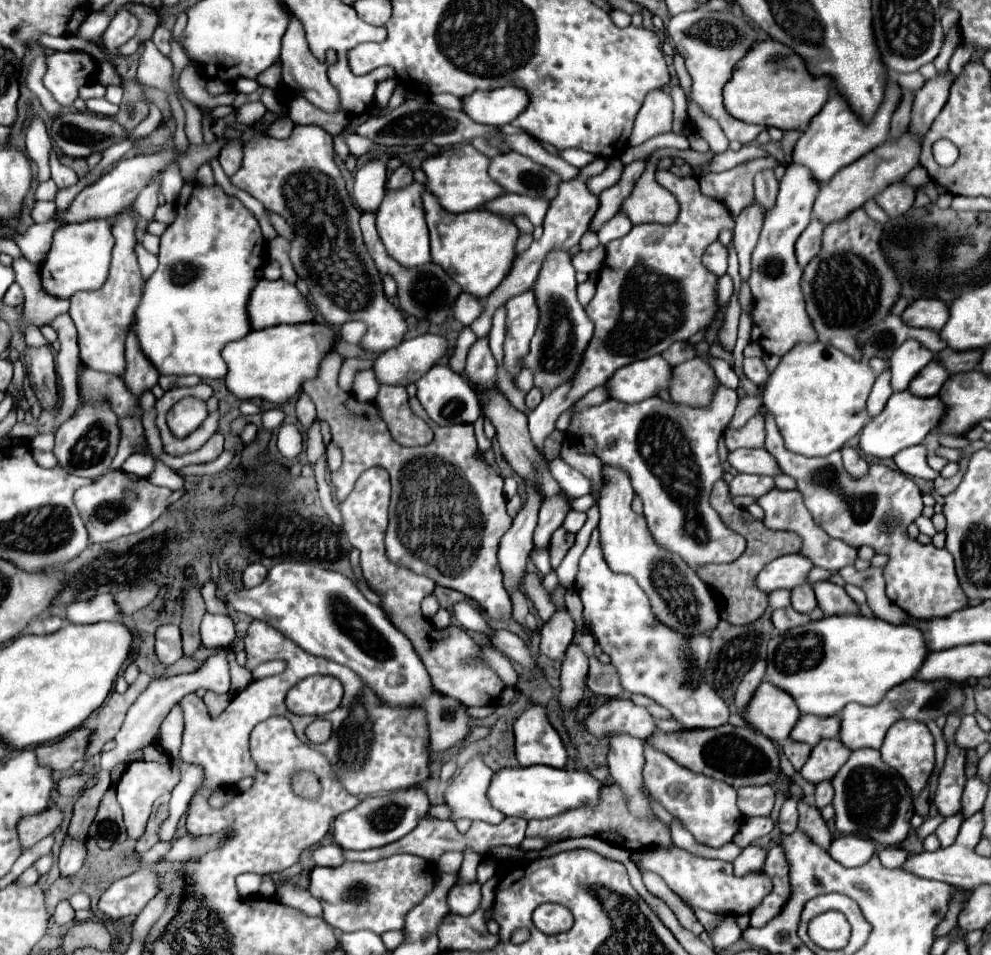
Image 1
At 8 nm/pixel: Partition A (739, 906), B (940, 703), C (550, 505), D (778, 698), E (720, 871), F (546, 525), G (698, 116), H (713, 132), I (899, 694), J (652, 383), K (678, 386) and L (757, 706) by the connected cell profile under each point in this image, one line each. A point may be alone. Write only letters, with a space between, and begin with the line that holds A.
A E
B I
C F
D L
G H
J
K

